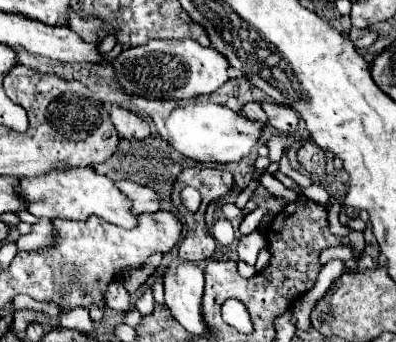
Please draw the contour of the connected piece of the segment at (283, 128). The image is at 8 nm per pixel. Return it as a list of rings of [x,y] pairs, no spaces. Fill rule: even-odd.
[[[261,103],[261,107],[269,117],[269,125],[275,127],[279,133],[291,135],[297,131],[297,125],[299,125],[297,111],[293,111],[287,105],[277,105],[277,103]]]

